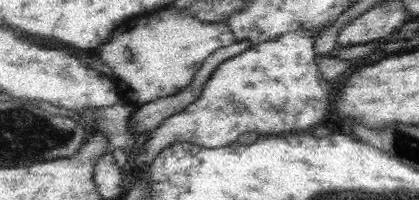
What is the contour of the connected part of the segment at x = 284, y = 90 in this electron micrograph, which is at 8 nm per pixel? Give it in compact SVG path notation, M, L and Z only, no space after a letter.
M290 31L278 36L276 40L264 41L250 47L246 52L234 55L226 59L211 74L208 82L204 85L201 97L188 105L181 113L168 117L161 122L156 129L153 129L147 136L146 146L138 150L138 156L134 158L137 170L134 174L142 175L142 164L154 161L157 155L178 142L186 142L199 145L202 148L222 148L225 145L233 144L240 134L245 132L257 132L260 136L280 134L280 132L296 132L310 128L322 120L322 116L328 110L330 104L330 88L328 82L322 76L316 65L316 54L314 43L321 31Z

